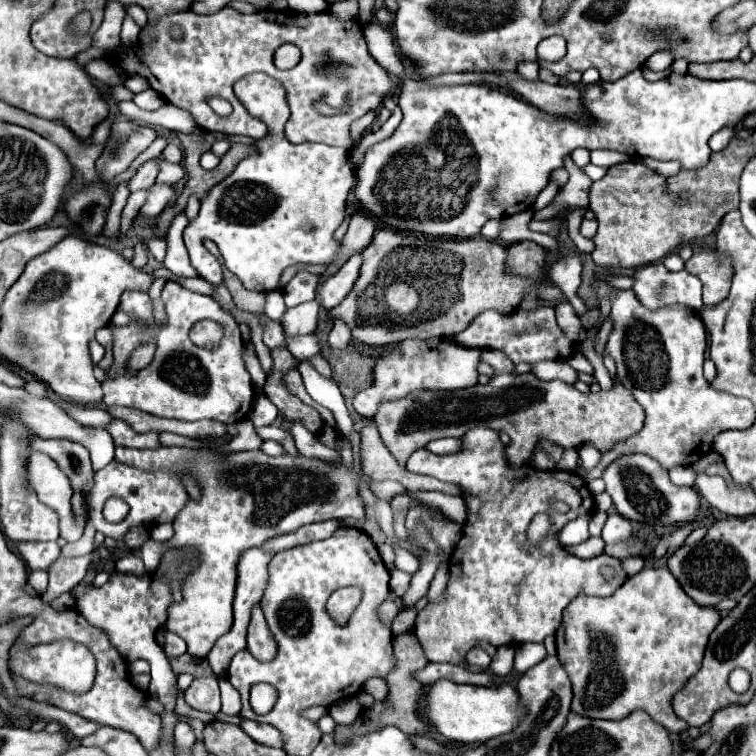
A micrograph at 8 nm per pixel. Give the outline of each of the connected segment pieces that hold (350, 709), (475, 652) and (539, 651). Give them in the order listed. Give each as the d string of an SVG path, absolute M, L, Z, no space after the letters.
M348 699L348 701L334 703L328 711L330 711L330 715L334 717L336 723L340 723L340 725L352 725L352 721L356 721L356 717L360 713L360 705L356 703L356 699Z
M474 647L472 651L468 651L466 661L468 661L468 665L470 665L470 667L480 669L480 671L486 671L486 669L490 667L490 661L492 661L492 659L490 659L490 655L488 655L484 649Z
M522 643L516 647L516 671L524 673L546 657L542 643Z

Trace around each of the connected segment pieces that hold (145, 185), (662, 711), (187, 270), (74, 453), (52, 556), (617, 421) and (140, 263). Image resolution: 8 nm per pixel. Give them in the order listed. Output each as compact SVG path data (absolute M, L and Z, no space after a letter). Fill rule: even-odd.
M146 161L138 173L128 181L128 189L130 193L134 191L140 191L140 189L150 189L156 181L156 175L158 175L158 167L152 163L152 161Z
M642 569L610 597L576 597L564 609L562 633L556 633L556 645L560 663L570 675L574 701L572 711L590 719L624 719L632 711L646 711L654 721L664 725L670 733L682 733L688 725L676 717L672 709L672 697L698 673L702 655L710 633L720 623L720 613L714 607L702 607L694 603L674 575L666 569Z
M180 213L178 217L174 217L172 225L170 225L170 231L168 231L168 253L166 253L166 259L164 259L164 267L170 269L174 275L182 275L182 277L200 277L196 273L196 269L190 265L190 259L188 259L188 251L184 247L184 241L182 241L182 231L184 227L188 225L188 219L184 213Z
M36 437L32 441L32 449L50 455L60 465L60 469L66 473L66 477L70 479L72 489L78 493L86 487L86 483L94 475L92 465L90 465L90 455L82 445L76 445L66 439L40 439L40 437Z
M56 541L52 543L18 543L16 545L20 555L24 557L24 561L28 563L28 569L44 569L48 571L48 567L60 557L60 547Z
M484 349L482 357L498 357L498 369L494 369L494 377L486 385L456 391L422 389L394 403L380 403L374 421L386 447L402 467L426 443L442 437L462 437L474 427L488 427L510 435L511 443L505 447L506 460L512 467L522 467L540 439L548 439L564 449L592 443L604 451L628 439L644 425L644 409L620 381L614 381L612 391L582 395L564 381L542 381L532 373L516 373L514 363L496 349Z
M138 243L138 245L134 247L134 257L132 257L130 263L132 263L136 269L144 269L144 265L148 263L148 255L146 255L144 243Z

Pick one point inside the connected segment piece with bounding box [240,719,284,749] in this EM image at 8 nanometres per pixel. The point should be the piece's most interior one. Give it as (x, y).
(266, 734)

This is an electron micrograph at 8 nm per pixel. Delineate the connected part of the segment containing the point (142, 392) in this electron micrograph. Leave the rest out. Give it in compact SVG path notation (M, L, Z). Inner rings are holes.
M168 281L162 287L162 301L166 305L168 323L164 327L156 327L152 317L152 301L148 293L126 291L122 295L120 307L132 317L132 321L150 323L150 327L146 331L140 331L140 325L136 323L130 323L128 327L112 325L114 365L108 371L110 379L102 383L104 403L108 407L112 405L134 407L150 415L180 421L216 419L222 423L238 423L246 419L254 401L254 387L244 363L244 343L234 317L228 311L224 311L212 297L188 291L174 281ZM202 319L212 319L224 329L224 337L220 339L216 349L200 349L188 339L188 331L192 329L192 325ZM150 337L158 339L152 363L136 373L128 373L126 371L128 355Z

